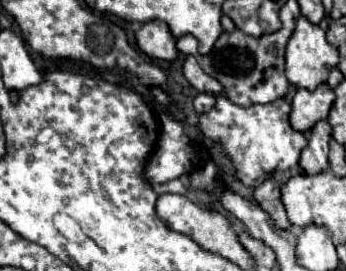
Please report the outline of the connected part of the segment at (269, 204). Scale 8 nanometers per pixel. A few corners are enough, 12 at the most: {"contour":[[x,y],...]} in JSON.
{"contour":[[275,179],[261,183],[253,195],[261,209],[277,223],[291,229],[279,201]]}

